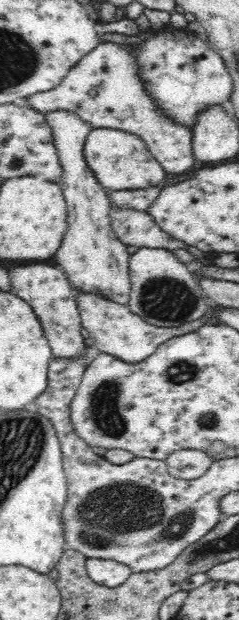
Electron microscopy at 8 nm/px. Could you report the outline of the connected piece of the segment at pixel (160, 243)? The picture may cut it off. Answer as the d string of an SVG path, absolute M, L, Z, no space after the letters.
M112 207L110 213L115 235L125 244L157 249L186 249L189 245L165 233L144 211Z

